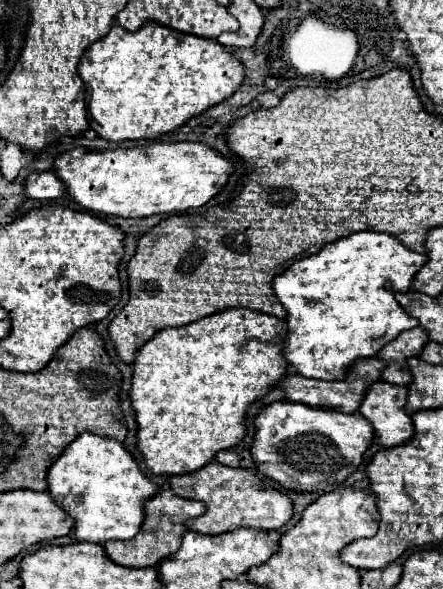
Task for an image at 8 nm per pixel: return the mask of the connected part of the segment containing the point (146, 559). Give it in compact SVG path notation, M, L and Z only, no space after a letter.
M161 490L155 498L151 498L147 504L145 504L145 522L143 522L143 528L141 532L123 542L123 540L111 540L105 544L105 550L107 550L107 556L115 562L115 564L121 564L121 566L129 566L129 568L147 568L147 566L157 566L161 560L169 558L171 554L175 554L179 548L181 548L181 538L187 530L185 522L191 520L191 518L197 518L205 512L205 504L203 502L195 502L195 500L185 500L185 498L179 498L177 494L173 494L171 490Z

